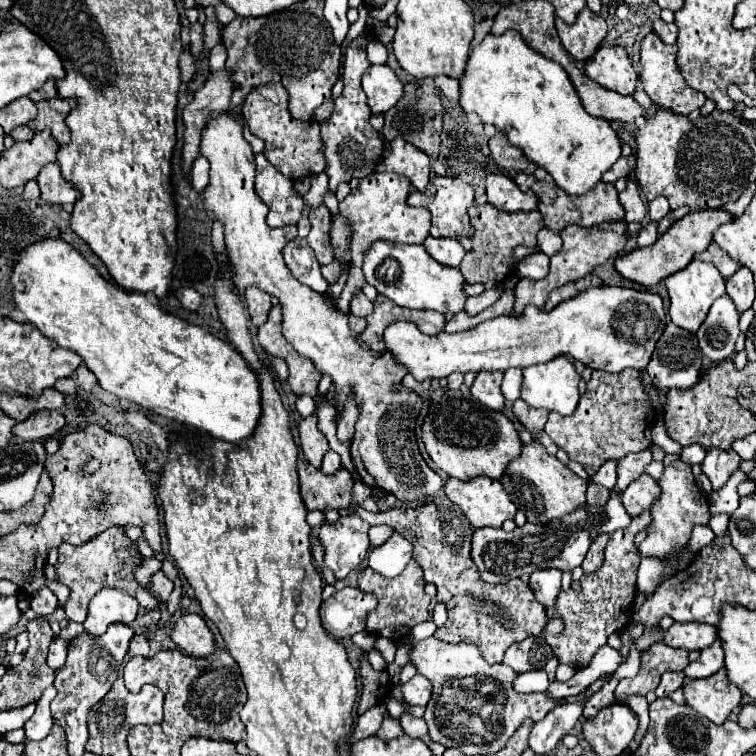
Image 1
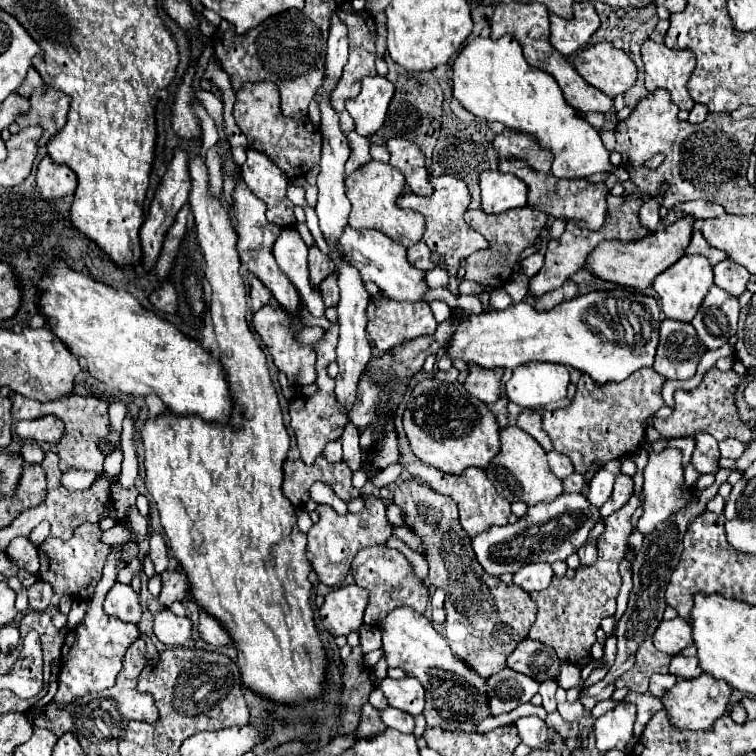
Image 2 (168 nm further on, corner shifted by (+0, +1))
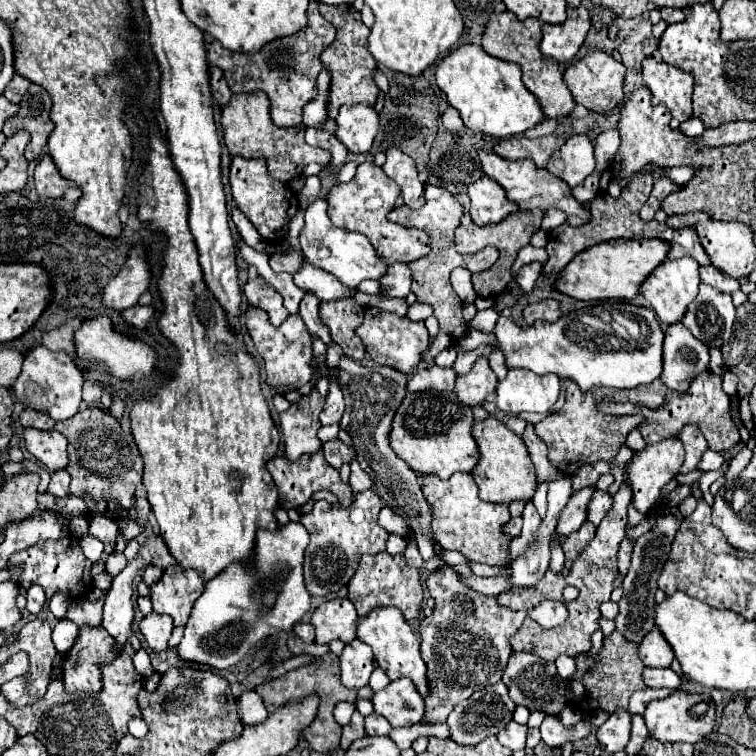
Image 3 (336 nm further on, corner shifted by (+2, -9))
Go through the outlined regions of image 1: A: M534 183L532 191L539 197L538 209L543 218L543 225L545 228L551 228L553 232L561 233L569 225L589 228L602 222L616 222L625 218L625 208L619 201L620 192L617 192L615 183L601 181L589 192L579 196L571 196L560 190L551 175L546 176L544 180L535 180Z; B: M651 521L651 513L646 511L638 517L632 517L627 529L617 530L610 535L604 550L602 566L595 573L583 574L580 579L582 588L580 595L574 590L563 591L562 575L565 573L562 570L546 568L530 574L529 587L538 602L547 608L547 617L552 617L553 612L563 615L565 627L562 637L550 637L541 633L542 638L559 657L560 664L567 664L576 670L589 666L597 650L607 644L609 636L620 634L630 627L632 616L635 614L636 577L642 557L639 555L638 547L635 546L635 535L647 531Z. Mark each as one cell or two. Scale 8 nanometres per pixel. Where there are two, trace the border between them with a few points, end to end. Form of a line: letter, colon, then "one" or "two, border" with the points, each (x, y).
A: one
B: two, border (562, 589), (557, 596), (553, 608), (547, 608)

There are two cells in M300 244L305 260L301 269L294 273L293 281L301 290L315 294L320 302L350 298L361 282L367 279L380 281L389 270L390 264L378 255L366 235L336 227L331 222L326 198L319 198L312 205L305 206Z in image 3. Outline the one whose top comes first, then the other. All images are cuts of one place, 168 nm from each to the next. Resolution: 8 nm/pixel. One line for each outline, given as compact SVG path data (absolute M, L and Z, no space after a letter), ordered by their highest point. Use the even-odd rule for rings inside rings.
M319 198L312 205L305 206L300 244L306 261L335 275L343 285L353 290L357 290L359 284L367 279L380 281L389 270L390 264L387 264L386 259L378 255L366 235L336 227L331 222L326 198Z
M309 261L302 262L301 269L293 275L293 281L301 290L315 294L320 302L333 302L354 294L354 290L343 285L335 275L313 266Z

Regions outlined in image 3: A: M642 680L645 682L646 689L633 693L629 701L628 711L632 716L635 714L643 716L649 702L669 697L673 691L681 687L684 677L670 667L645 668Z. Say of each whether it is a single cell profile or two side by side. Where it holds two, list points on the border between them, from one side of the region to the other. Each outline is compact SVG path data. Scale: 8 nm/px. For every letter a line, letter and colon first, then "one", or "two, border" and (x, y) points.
A: two, border (646, 687), (665, 687), (673, 690)

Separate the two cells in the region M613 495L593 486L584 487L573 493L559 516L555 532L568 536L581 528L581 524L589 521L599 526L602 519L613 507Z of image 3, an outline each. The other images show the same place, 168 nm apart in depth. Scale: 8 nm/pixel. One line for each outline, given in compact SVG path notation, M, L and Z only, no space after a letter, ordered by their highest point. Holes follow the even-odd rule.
M593 486L584 487L573 493L569 503L566 503L561 516L559 516L555 532L568 536L574 531L581 528L581 524L586 523L587 508L589 507L590 499L593 499L596 488Z
M596 489L593 499L590 499L589 507L587 508L587 521L599 526L602 519L611 511L613 503L613 495L609 491Z

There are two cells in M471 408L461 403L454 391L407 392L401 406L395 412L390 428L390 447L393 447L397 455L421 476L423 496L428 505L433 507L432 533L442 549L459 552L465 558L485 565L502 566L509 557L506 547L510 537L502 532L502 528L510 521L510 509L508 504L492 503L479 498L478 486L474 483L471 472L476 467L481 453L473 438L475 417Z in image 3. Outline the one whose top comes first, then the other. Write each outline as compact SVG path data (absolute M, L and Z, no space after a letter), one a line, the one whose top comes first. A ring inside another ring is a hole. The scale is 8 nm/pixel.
M454 391L407 392L390 428L390 447L416 474L450 479L457 472L473 472L481 456L473 438L472 407L461 403Z
M457 472L450 479L440 479L436 475L427 474L420 477L422 493L428 505L433 507L432 533L435 541L443 550L456 551L479 563L485 565L502 566L508 560L506 549L510 537L502 532L503 526L510 521L509 505L505 503L492 503L479 498L477 483L471 473Z

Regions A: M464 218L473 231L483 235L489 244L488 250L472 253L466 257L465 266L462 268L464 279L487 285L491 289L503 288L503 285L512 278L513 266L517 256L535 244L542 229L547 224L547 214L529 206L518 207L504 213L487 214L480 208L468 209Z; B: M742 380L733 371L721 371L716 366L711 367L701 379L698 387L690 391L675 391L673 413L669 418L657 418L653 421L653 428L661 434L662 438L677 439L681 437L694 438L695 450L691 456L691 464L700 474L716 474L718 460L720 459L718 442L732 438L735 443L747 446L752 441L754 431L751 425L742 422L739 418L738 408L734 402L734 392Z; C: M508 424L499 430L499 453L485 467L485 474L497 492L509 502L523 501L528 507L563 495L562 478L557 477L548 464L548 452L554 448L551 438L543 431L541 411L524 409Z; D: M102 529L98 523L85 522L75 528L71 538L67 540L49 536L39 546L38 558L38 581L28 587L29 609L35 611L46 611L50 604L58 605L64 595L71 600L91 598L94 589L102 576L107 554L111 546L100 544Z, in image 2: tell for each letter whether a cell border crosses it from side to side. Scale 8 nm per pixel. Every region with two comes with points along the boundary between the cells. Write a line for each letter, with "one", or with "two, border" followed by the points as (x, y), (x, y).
A: one
B: two, border (694, 437), (698, 431), (701, 431), (711, 434), (718, 441)
C: two, border (515, 420), (515, 423), (547, 452)
D: two, border (38, 580), (45, 580), (50, 585), (52, 591), (51, 603)

